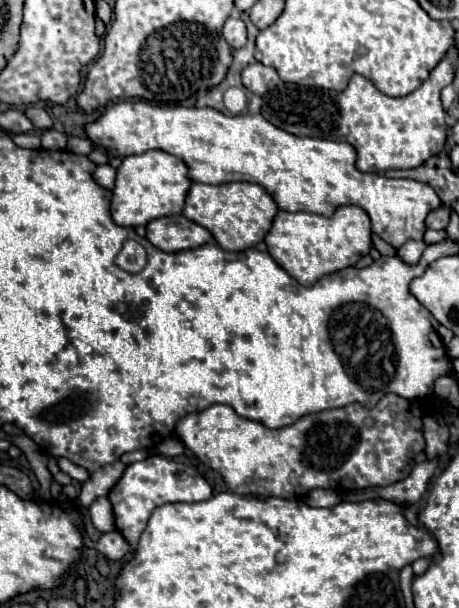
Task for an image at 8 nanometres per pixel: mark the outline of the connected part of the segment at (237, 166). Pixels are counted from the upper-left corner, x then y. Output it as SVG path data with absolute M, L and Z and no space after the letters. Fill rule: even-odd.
M119 101L109 105L95 121L83 125L83 131L97 149L117 157L141 155L149 149L167 151L187 165L187 177L197 183L249 181L261 185L283 211L329 215L341 205L357 205L367 211L373 233L395 249L409 239L421 241L427 229L427 213L441 207L441 199L425 183L357 171L355 149L349 143L297 137L277 129L259 113L223 115L211 107L161 107L149 101Z

